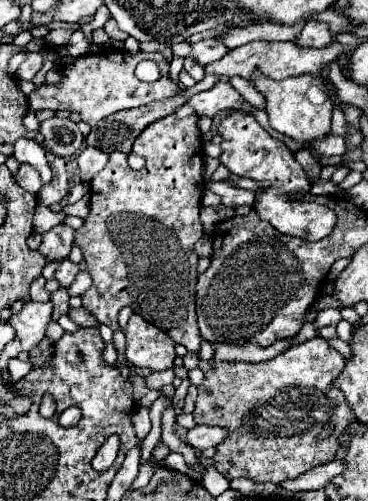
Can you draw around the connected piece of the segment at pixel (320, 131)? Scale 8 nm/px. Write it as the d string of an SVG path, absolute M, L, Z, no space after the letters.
M260 70L252 74L250 82L258 92L266 98L266 112L270 116L270 126L276 132L282 132L300 142L312 142L314 138L322 138L330 134L330 118L332 118L332 102L328 100L328 90L318 86L320 80L312 76L292 76L284 80L272 80L264 76Z

